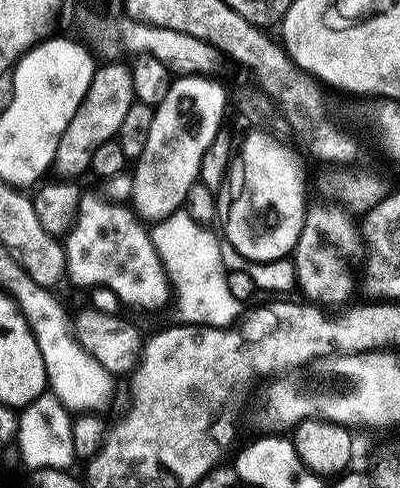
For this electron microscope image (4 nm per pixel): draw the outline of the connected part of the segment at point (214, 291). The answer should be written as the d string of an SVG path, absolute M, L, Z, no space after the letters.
M187 211L171 213L151 226L152 242L162 259L164 269L180 307L181 322L190 325L235 326L242 317L242 302L230 293L228 273L221 242L207 224L198 222Z

